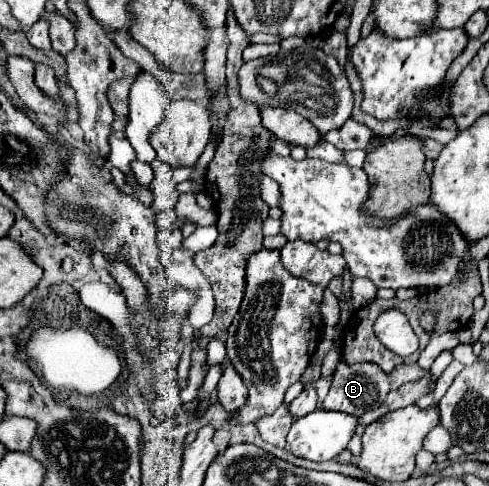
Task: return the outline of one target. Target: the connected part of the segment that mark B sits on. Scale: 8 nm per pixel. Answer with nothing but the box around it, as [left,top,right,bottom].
[323,360,427,416]

